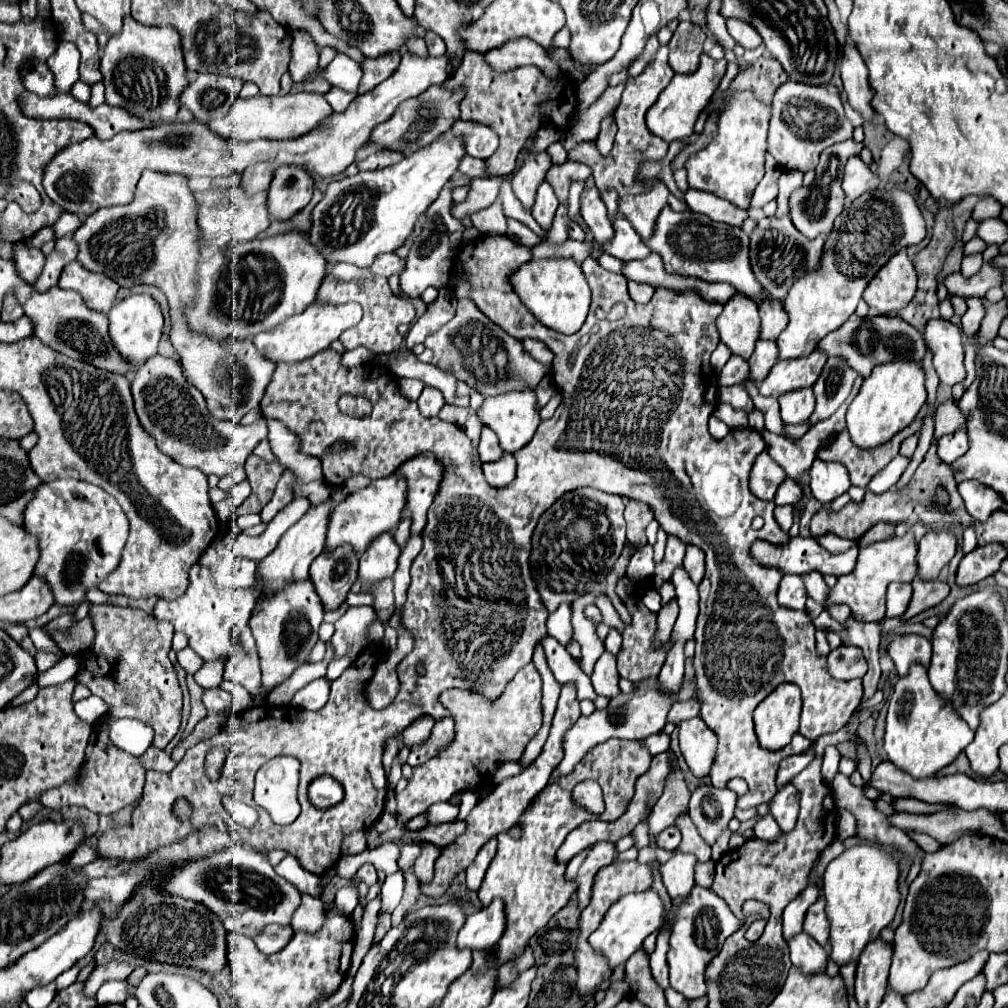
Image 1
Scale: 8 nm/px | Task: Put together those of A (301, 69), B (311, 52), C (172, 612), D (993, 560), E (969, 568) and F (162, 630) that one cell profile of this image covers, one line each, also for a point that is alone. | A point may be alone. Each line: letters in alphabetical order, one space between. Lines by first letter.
A B
C
D E
F

